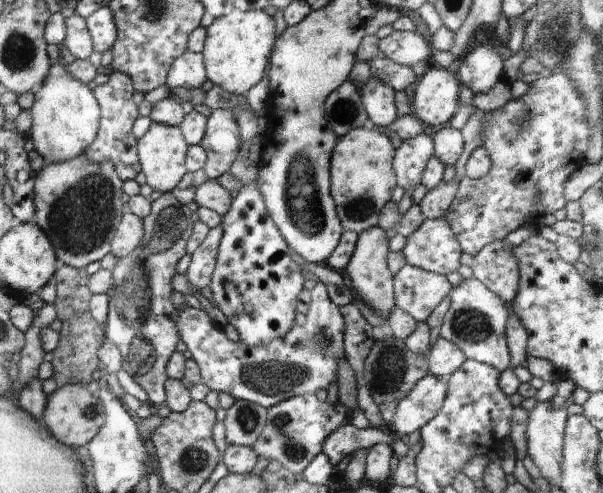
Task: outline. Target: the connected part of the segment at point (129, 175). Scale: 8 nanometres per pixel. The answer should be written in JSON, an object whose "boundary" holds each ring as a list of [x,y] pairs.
{"boundary":[[[113,71],[107,83],[96,87],[95,95],[99,97],[103,109],[103,130],[99,139],[86,151],[92,160],[112,162],[125,181],[134,180],[143,171],[140,160],[139,140],[134,136],[134,124],[140,118],[140,106],[136,102],[135,80],[126,73]]]}

